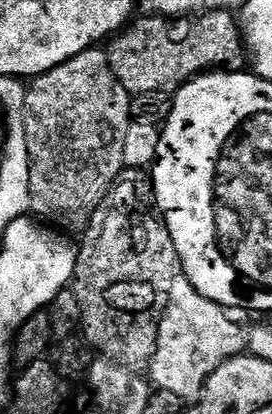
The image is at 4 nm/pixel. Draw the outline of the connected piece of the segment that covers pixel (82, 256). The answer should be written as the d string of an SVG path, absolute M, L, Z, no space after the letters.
M124 168L101 206L97 206L90 226L82 233L83 245L78 245L75 257L73 291L77 294L77 306L81 306L82 335L87 335L86 343L91 343L100 357L128 370L146 369L155 356L159 319L167 309L173 282L181 272L173 238L160 213L152 208L154 195L151 177L144 169Z

